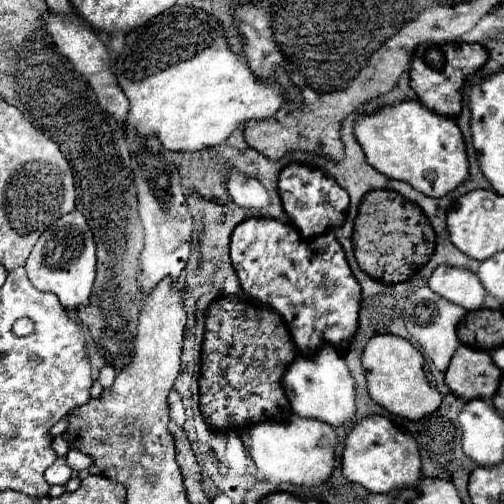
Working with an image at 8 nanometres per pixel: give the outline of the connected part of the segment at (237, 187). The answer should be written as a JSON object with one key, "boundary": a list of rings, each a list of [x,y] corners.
{"boundary":[[[234,173],[228,179],[228,193],[238,207],[254,209],[254,211],[262,211],[270,207],[268,191],[256,179],[250,179],[250,177]]]}

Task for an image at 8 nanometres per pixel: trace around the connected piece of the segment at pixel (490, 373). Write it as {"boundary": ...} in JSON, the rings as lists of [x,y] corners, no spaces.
{"boundary":[[[462,345],[446,371],[446,385],[464,401],[490,401],[500,385],[502,373],[496,369],[490,353],[476,353]]]}

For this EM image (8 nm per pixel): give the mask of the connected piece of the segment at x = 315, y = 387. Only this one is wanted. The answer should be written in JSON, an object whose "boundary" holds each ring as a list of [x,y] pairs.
{"boundary":[[[324,349],[320,357],[296,357],[292,369],[284,373],[282,385],[288,393],[292,413],[302,419],[316,419],[332,427],[340,427],[356,413],[354,379],[348,373],[344,357],[336,349]]]}

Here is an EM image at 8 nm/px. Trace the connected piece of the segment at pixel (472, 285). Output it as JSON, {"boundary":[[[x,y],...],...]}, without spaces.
{"boundary":[[[438,267],[428,279],[428,287],[436,295],[448,299],[454,305],[460,305],[466,311],[484,309],[484,287],[468,269]]]}

